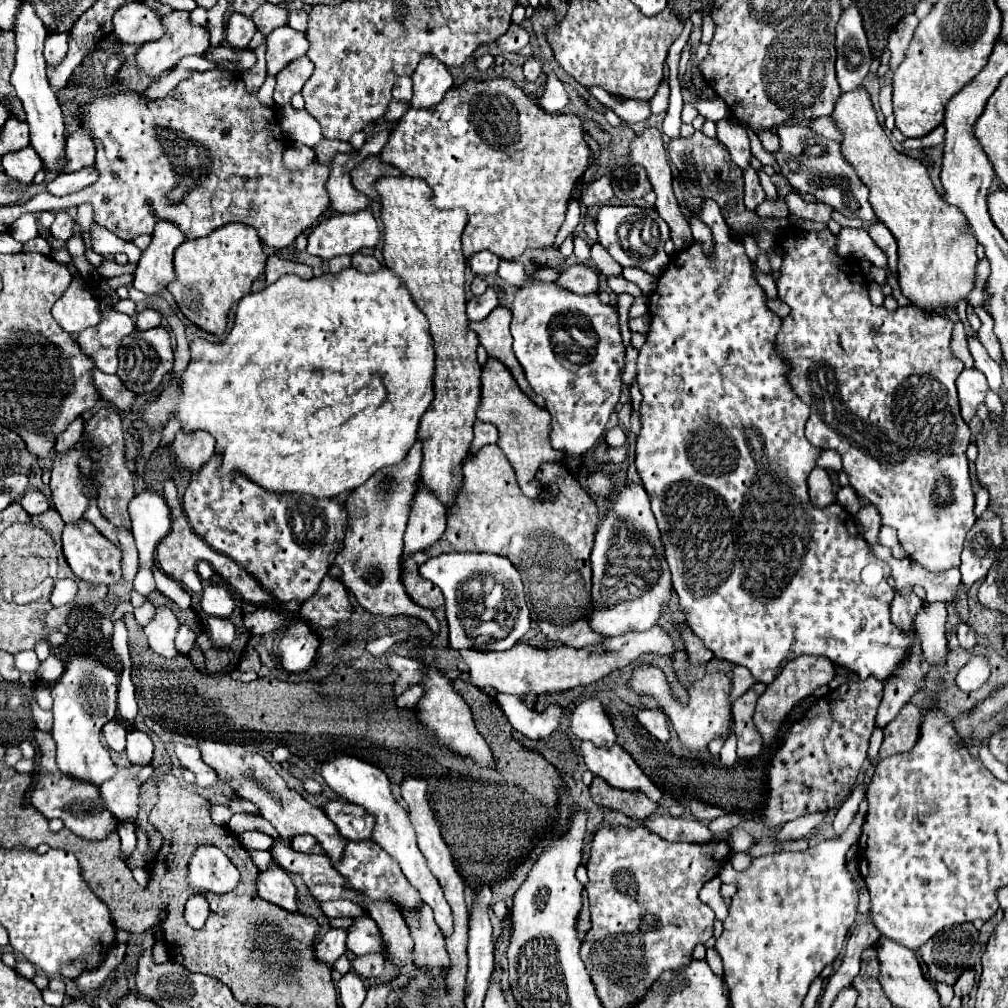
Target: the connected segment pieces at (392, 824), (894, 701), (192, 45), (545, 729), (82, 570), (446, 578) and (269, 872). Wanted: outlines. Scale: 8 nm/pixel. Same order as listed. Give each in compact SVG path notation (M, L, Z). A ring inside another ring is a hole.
M342 755L342 757L330 759L328 763L322 765L322 777L330 785L330 789L336 791L340 797L344 797L346 801L350 801L354 805L364 807L370 815L374 815L376 825L374 825L374 831L372 831L372 837L370 839L374 843L378 843L390 857L394 857L398 861L402 873L410 881L410 885L416 887L416 891L420 893L422 901L432 907L434 917L436 917L436 923L440 925L444 937L450 935L452 933L450 905L446 903L444 891L442 891L438 879L428 869L426 859L424 859L424 855L420 853L420 849L416 845L416 835L414 835L414 827L412 827L412 823L408 819L408 811L394 799L392 789L390 789L390 781L384 775L384 771L380 771L378 767L374 767L374 765L366 763L366 761L360 761L356 757Z
M916 639L916 651L912 651L912 659L908 659L908 663L896 671L896 679L888 679L888 683L884 683L884 697L876 715L878 727L884 727L898 715L904 703L908 703L910 697L922 687L924 677L926 673L922 669L920 639Z
M172 11L170 15L162 17L164 29L166 33L156 39L156 41L148 41L144 43L138 53L136 53L136 67L140 73L148 75L150 79L160 77L164 71L172 69L174 65L178 65L178 61L182 57L188 55L204 55L206 47L208 47L208 31L204 27L194 27L188 23L188 11Z
M498 693L495 699L512 727L517 731L522 731L530 739L548 739L560 727L560 723L564 721L564 707L560 707L560 705L550 705L544 711L536 712L529 710L525 703L514 695Z
M82 519L76 525L66 525L64 533L62 533L62 547L64 547L64 557L70 565L70 569L74 571L76 577L84 579L86 583L94 583L94 585L102 583L102 585L110 587L120 581L120 577L122 577L120 551L104 535L100 535L98 529L92 527L92 523Z
M446 553L440 557L432 557L426 563L422 563L418 567L420 575L428 581L432 581L434 585L438 585L446 597L446 619L448 619L448 627L450 627L450 647L460 651L460 649L472 649L476 645L476 635L472 631L466 631L464 621L460 617L460 597L462 597L462 585L468 583L476 573L494 573L496 583L500 585L508 585L510 583L510 591L514 593L514 603L516 603L516 585L520 585L520 573L512 567L512 563L504 557L498 555L486 555L486 553Z
M270 861L268 869L260 871L256 877L256 891L264 901L270 901L286 911L298 913L298 901L296 901L296 885L290 879L290 875Z

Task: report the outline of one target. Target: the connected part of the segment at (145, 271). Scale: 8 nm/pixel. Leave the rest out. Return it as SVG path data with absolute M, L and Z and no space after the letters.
M158 221L152 233L152 243L142 253L134 271L134 287L146 295L154 295L174 281L172 255L184 241L186 235L172 221Z

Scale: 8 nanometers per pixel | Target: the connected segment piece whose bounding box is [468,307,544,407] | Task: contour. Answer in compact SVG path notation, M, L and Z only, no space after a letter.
M496 307L496 311L492 311L492 315L488 315L488 319L482 321L470 321L470 329L474 333L478 333L480 337L480 345L486 349L488 357L494 357L498 361L502 361L510 373L514 375L518 387L540 407L544 407L544 399L540 395L536 395L532 391L532 387L528 385L524 371L518 363L518 359L514 357L512 351L512 335L510 335L510 323L512 323L512 311L506 307Z

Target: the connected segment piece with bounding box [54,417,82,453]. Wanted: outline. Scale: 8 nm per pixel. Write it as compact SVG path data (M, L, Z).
M78 417L74 423L70 423L70 427L68 427L62 435L58 435L54 449L56 449L58 453L70 451L70 449L80 441L80 437L82 437L82 417Z

